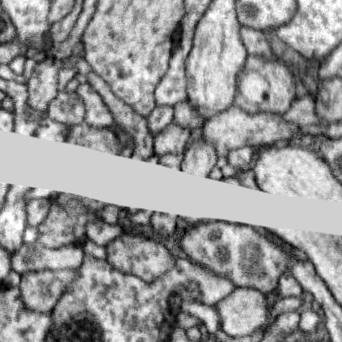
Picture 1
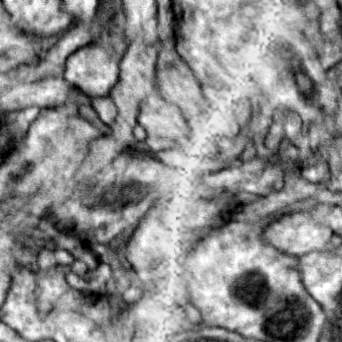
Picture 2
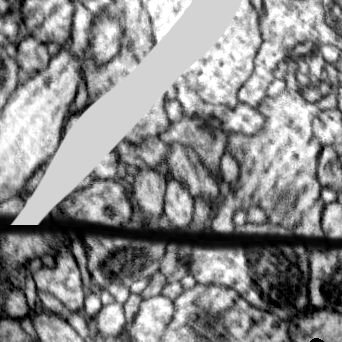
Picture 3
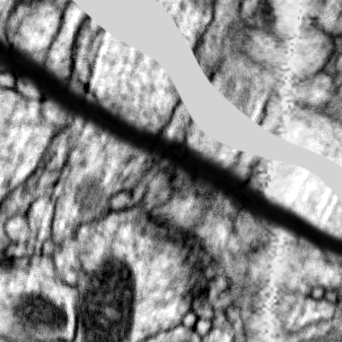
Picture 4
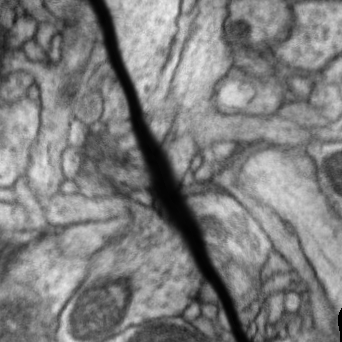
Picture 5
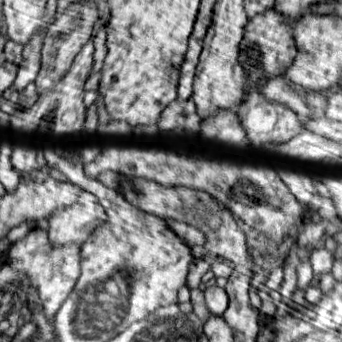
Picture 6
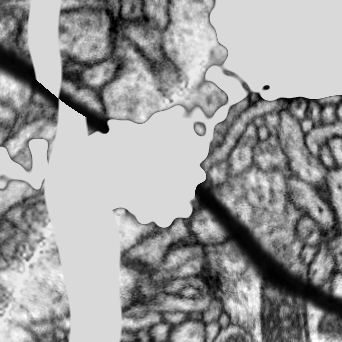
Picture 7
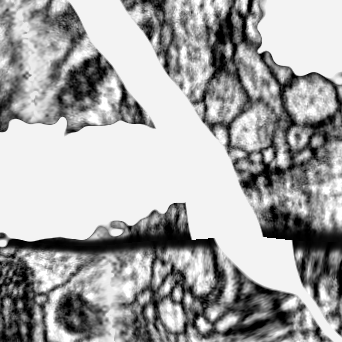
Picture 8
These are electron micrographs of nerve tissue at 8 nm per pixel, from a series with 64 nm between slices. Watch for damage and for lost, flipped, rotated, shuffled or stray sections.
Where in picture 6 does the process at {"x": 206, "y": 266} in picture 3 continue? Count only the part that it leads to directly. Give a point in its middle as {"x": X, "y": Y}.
{"x": 140, "y": 261}

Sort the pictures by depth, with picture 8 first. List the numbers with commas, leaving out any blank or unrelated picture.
8, 2, 6, 5, 1, 7, 4, 3

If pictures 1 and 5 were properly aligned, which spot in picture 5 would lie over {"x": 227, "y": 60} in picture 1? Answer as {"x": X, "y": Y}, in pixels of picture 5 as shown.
{"x": 210, "y": 73}

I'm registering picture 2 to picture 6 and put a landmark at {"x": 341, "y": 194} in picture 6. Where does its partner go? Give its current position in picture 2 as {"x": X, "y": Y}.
{"x": 34, "y": 204}

